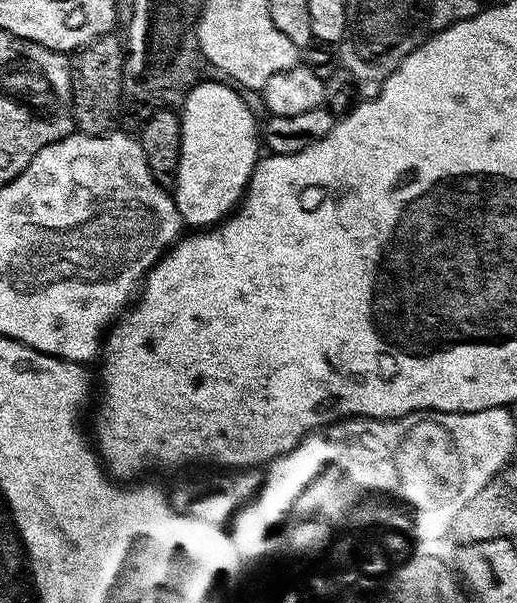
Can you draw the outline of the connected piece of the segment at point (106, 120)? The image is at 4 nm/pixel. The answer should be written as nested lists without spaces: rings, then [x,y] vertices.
[[[118,34],[101,35],[86,47],[80,47],[70,56],[71,64],[71,112],[75,114],[78,130],[85,135],[106,135],[112,130],[119,115],[119,102],[125,99],[123,89],[124,44],[119,44]]]

